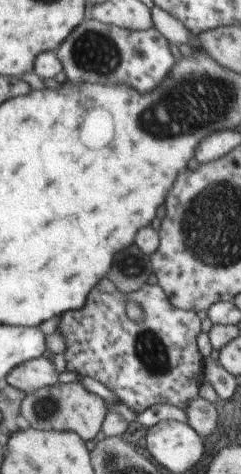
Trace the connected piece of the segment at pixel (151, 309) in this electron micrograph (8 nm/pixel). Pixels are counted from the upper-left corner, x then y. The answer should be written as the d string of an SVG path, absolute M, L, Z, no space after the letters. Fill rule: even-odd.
M146 283L138 291L125 294L118 290L114 293L102 293L95 288L86 301L86 306L79 310L61 314L57 331L65 339L66 371L87 375L101 382L109 391L135 413L141 414L156 402L185 410L187 403L198 399L199 379L203 373L204 358L199 352L198 336L202 333L202 321L195 311L184 311L173 307L165 291L157 284ZM126 303L138 303L143 312L143 319L136 323L126 313Z

